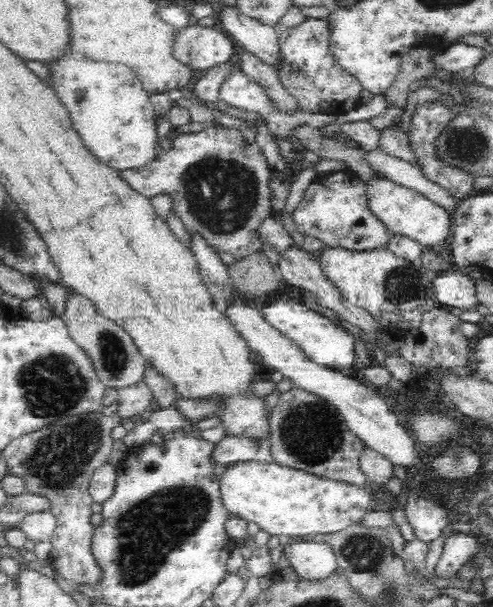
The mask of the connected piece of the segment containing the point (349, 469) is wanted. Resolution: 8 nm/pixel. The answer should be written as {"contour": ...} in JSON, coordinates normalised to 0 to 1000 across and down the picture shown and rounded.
{"contour":[[[600,641],[570,647],[562,666],[546,682],[540,735],[535,753],[570,768],[728,801],[744,796],[742,784],[726,763],[728,746],[738,736],[734,725],[706,707],[702,694],[690,689],[684,675],[655,654]]]}

